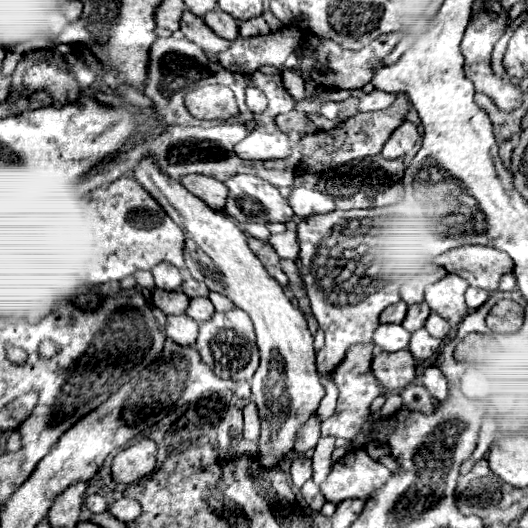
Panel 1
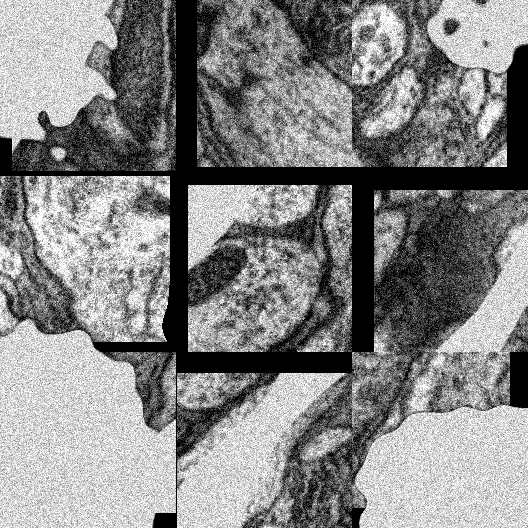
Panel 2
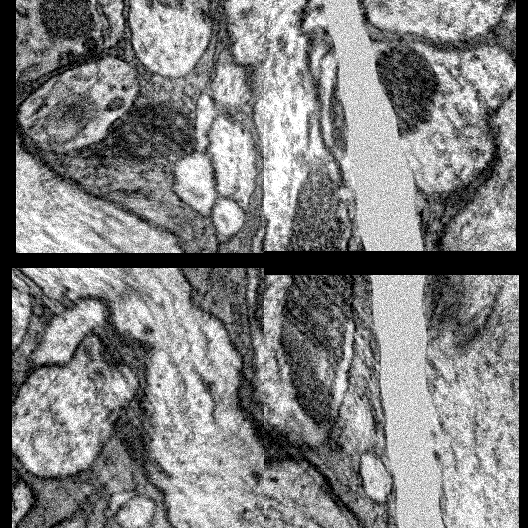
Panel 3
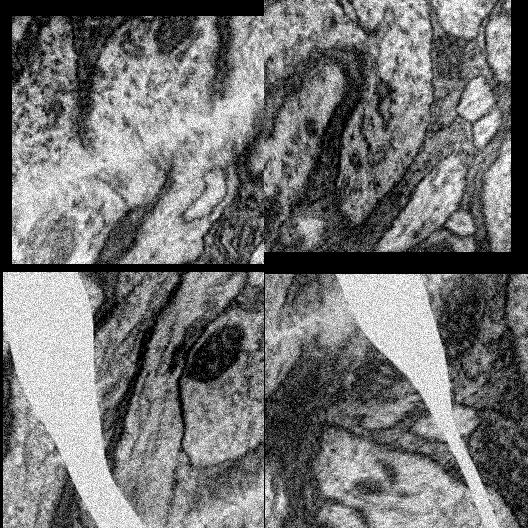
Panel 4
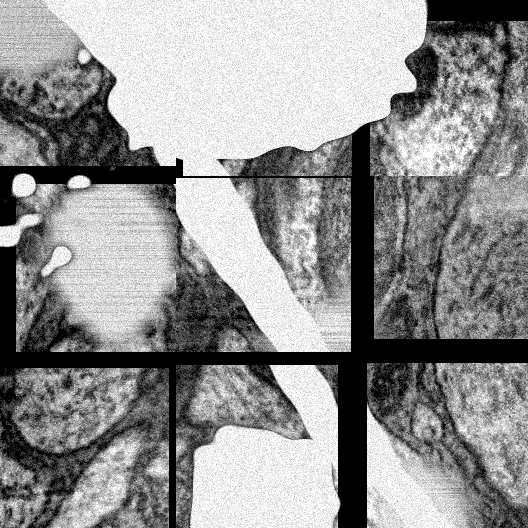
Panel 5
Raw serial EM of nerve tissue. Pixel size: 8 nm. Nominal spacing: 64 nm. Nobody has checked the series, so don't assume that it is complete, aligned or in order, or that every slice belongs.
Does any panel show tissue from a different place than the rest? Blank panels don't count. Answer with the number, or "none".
1

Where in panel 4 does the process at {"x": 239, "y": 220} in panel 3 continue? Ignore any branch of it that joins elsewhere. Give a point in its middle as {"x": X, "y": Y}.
{"x": 484, "y": 130}

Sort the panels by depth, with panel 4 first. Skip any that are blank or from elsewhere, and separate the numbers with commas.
4, 2, 5, 3

